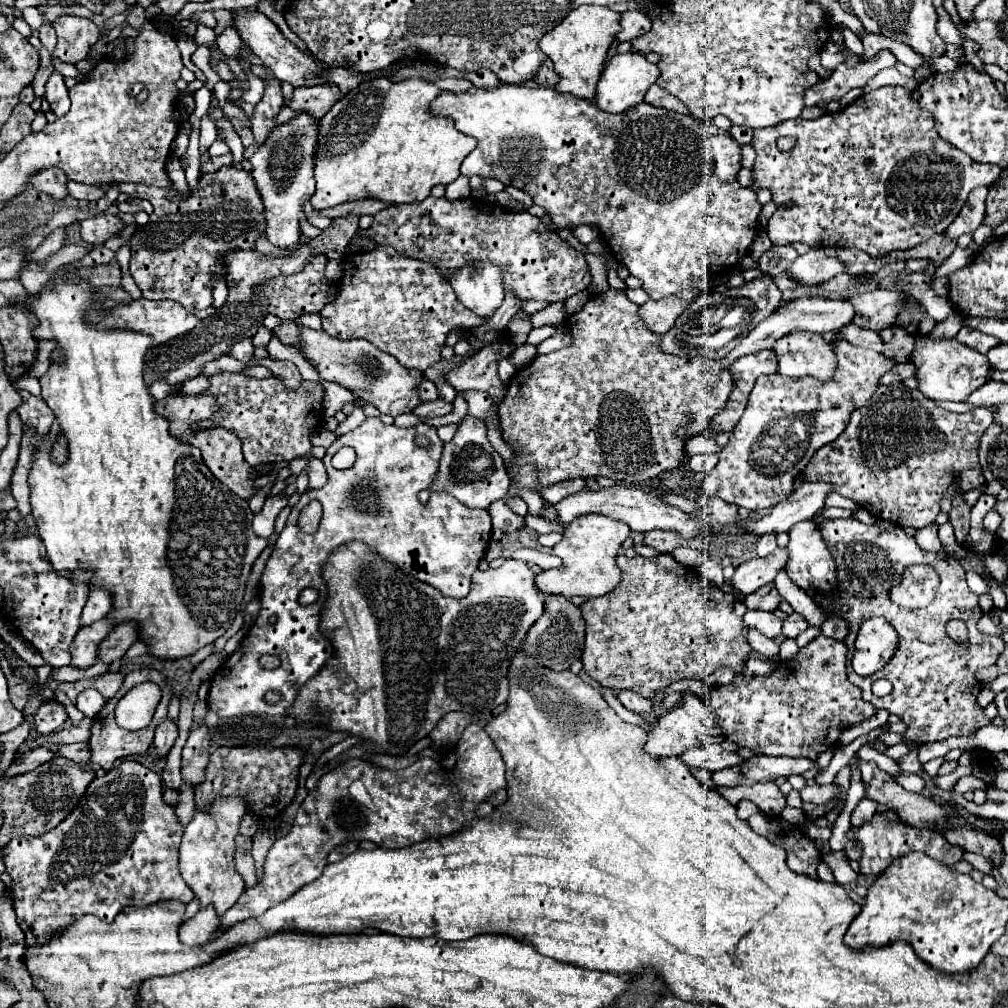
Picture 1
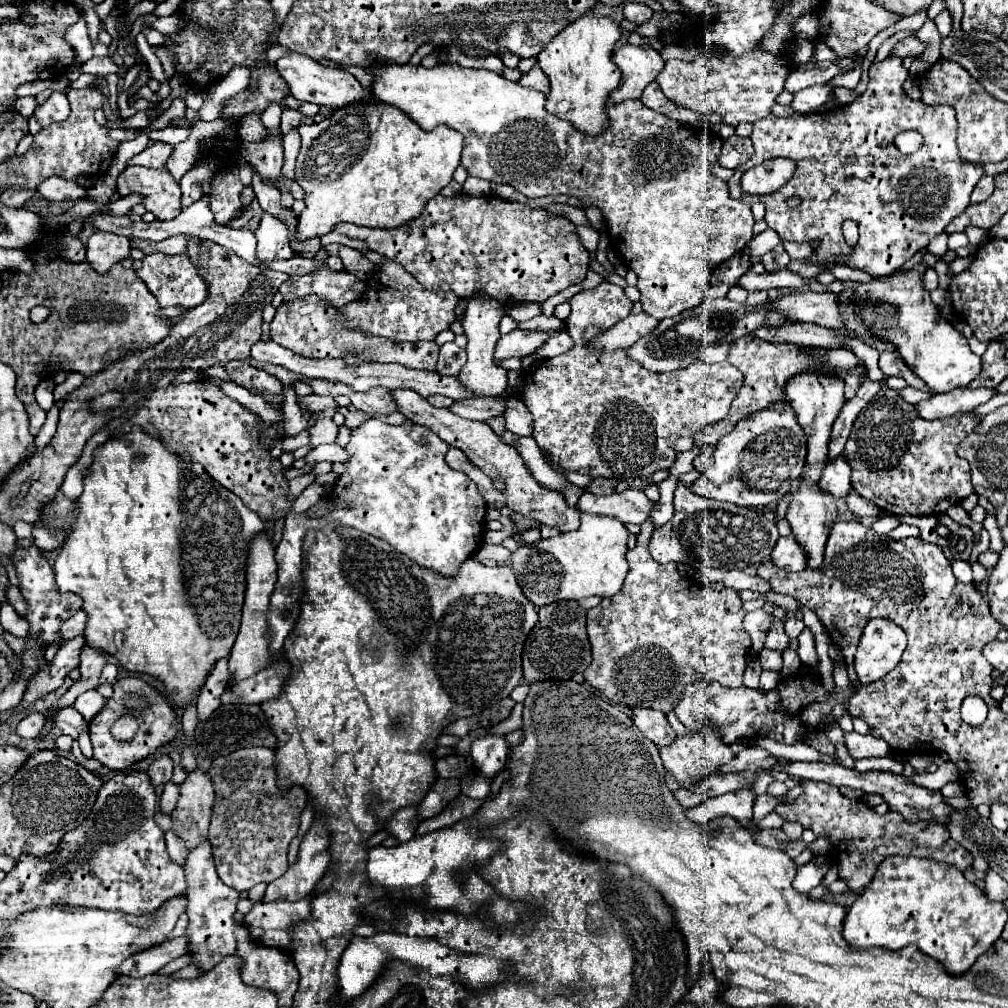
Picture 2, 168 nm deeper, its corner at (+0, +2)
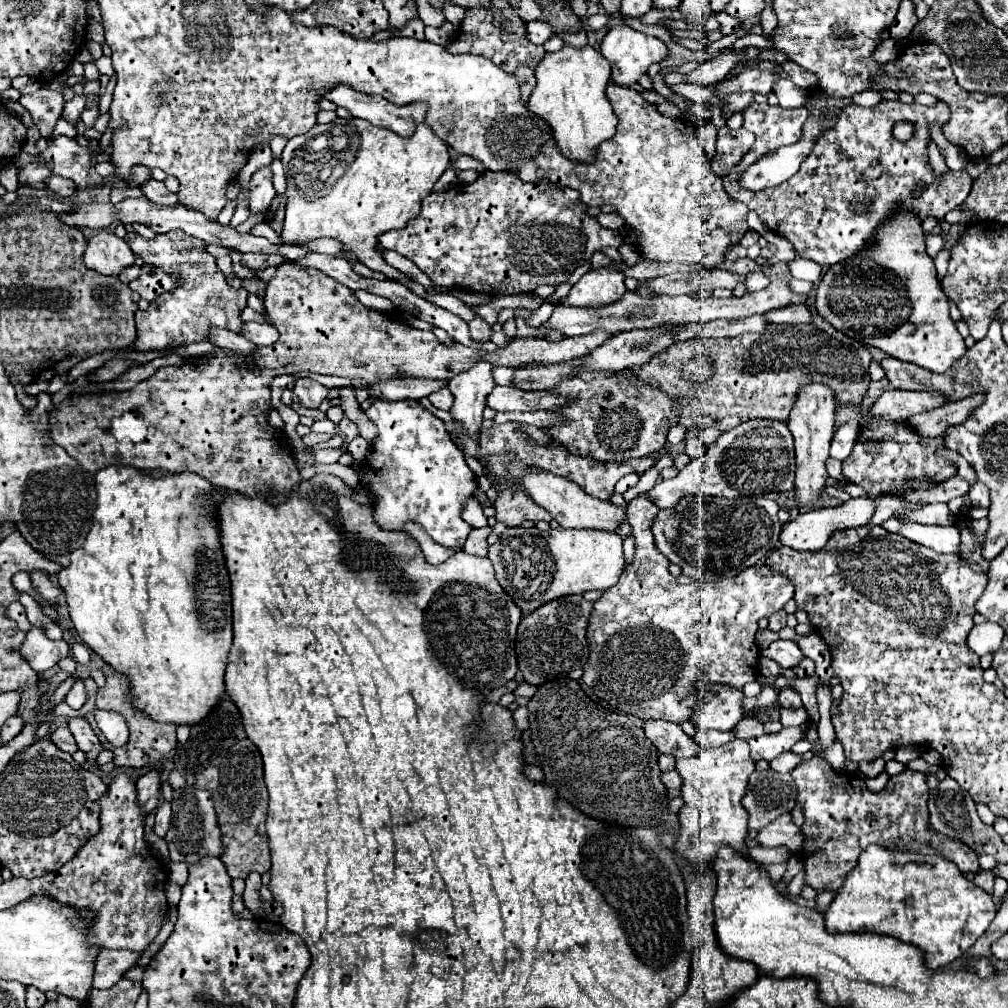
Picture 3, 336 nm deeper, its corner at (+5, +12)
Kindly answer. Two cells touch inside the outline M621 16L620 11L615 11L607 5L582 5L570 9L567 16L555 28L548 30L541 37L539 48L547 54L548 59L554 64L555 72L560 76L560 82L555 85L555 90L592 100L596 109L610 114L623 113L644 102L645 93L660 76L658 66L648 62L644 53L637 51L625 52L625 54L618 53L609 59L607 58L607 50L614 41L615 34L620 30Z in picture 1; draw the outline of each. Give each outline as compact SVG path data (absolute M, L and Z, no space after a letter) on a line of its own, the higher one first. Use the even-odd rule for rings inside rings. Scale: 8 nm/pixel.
M582 5L570 12L555 26L541 37L539 48L547 54L555 67L555 72L560 76L560 82L555 85L555 90L559 92L576 95L583 99L592 100L596 93L596 86L599 83L600 74L603 73L607 61L607 50L614 41L614 36L620 30L620 19L622 13L615 11L607 5Z
M637 51L615 54L607 59L603 73L600 74L596 93L592 99L596 109L603 113L620 114L644 102L645 93L660 76L657 65L646 60L644 53Z

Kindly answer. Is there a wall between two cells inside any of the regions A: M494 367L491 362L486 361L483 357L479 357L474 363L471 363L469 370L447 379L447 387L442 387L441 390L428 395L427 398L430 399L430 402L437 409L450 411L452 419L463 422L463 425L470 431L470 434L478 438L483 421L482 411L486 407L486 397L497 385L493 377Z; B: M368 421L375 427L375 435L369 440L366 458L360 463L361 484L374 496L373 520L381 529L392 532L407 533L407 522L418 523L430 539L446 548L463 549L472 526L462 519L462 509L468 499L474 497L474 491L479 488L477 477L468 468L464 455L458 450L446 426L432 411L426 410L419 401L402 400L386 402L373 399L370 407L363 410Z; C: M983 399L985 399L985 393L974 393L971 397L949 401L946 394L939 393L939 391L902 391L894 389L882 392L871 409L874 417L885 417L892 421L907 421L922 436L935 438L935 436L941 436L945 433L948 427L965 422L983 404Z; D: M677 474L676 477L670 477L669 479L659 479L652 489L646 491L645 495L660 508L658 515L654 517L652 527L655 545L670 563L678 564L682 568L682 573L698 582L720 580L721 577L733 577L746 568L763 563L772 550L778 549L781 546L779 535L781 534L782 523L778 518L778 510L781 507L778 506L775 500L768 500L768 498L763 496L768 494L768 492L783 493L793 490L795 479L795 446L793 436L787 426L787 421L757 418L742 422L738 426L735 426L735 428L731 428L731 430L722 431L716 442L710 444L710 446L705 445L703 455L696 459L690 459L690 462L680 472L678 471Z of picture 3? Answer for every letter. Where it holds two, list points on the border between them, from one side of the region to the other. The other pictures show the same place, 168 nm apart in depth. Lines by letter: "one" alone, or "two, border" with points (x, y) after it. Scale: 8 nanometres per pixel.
A: two, border (447, 387), (453, 398), (452, 404), (449, 407), (450, 410)
B: one
C: two, border (949, 402), (914, 414), (907, 421)
D: two, border (762, 496), (730, 498), (688, 493), (674, 506), (660, 509)

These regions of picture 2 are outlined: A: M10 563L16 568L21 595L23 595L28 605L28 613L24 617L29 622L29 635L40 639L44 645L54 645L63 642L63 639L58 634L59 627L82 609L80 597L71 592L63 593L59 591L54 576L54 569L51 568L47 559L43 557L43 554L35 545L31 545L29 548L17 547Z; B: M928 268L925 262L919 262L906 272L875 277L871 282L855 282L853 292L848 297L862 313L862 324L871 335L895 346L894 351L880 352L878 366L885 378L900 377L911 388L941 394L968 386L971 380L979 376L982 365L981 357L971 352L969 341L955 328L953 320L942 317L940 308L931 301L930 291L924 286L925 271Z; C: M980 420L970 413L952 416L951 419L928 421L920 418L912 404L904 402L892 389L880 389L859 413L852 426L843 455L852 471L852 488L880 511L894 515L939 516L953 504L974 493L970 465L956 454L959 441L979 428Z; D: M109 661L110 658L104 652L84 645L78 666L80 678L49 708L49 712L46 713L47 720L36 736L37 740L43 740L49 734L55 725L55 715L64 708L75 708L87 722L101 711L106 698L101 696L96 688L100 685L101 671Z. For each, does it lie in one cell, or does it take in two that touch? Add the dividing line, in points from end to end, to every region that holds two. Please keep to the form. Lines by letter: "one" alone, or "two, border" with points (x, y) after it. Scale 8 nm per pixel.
A: one
B: two, border (894, 351), (912, 371), (934, 392)
C: one
D: two, border (95, 689), (84, 691), (72, 703), (72, 706)

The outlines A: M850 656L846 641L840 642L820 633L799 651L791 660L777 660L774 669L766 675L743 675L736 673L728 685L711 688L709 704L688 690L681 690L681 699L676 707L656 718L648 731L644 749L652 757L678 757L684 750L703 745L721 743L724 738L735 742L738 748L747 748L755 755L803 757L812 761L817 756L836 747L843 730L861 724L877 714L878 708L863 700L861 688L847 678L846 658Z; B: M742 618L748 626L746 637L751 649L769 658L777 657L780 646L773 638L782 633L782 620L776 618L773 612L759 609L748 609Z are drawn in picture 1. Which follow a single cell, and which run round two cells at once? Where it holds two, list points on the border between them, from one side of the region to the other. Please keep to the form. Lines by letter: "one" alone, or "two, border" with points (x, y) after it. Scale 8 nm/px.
A: two, border (709, 704), (715, 716), (716, 724), (724, 737)
B: two, border (748, 627), (752, 626), (759, 629), (772, 639)

